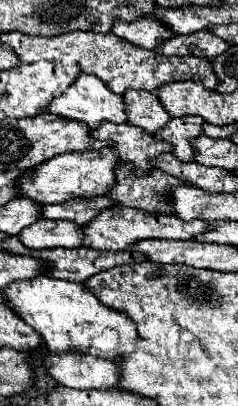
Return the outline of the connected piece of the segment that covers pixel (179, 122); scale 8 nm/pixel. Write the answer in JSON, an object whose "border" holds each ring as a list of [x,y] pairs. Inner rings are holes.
{"border":[[[183,116],[183,118],[171,118],[159,132],[155,132],[155,138],[165,140],[173,146],[171,154],[175,154],[181,162],[191,162],[191,146],[187,146],[187,138],[201,136],[199,126],[203,126],[201,118],[195,116]]]}

